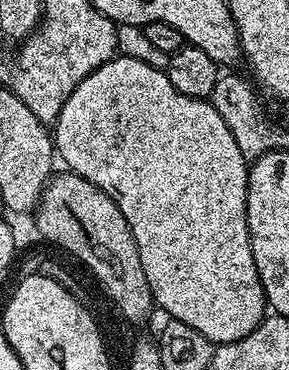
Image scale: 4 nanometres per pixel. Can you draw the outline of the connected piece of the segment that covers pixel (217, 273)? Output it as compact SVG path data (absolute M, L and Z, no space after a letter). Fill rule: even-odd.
M117 54L106 65L94 69L78 86L74 93L62 105L62 113L54 124L54 147L58 159L65 163L67 170L74 175L81 175L90 181L106 197L118 205L122 217L126 217L126 225L130 225L130 233L134 233L134 245L138 245L138 257L142 257L142 273L146 273L146 285L150 285L152 302L157 308L165 311L168 319L182 321L182 325L190 325L190 329L198 329L202 337L206 337L213 345L242 341L246 333L254 333L257 325L266 318L266 300L262 281L258 277L258 269L254 265L254 253L250 245L250 229L248 228L248 169L249 160L242 157L242 149L234 142L234 133L226 121L222 121L222 113L218 113L215 102L208 99L186 97L186 93L178 93L174 85L170 85L170 77L159 67L146 65L146 61L134 61L134 57Z

